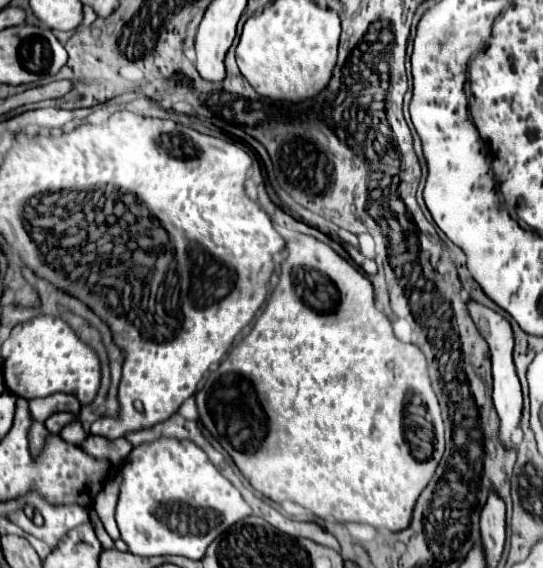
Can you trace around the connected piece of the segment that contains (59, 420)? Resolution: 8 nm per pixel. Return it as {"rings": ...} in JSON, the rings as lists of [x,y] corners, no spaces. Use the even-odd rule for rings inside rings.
{"rings":[[[58,412],[58,414],[52,414],[44,424],[52,434],[58,434],[72,418],[74,418],[74,414],[70,414],[70,412]]]}

